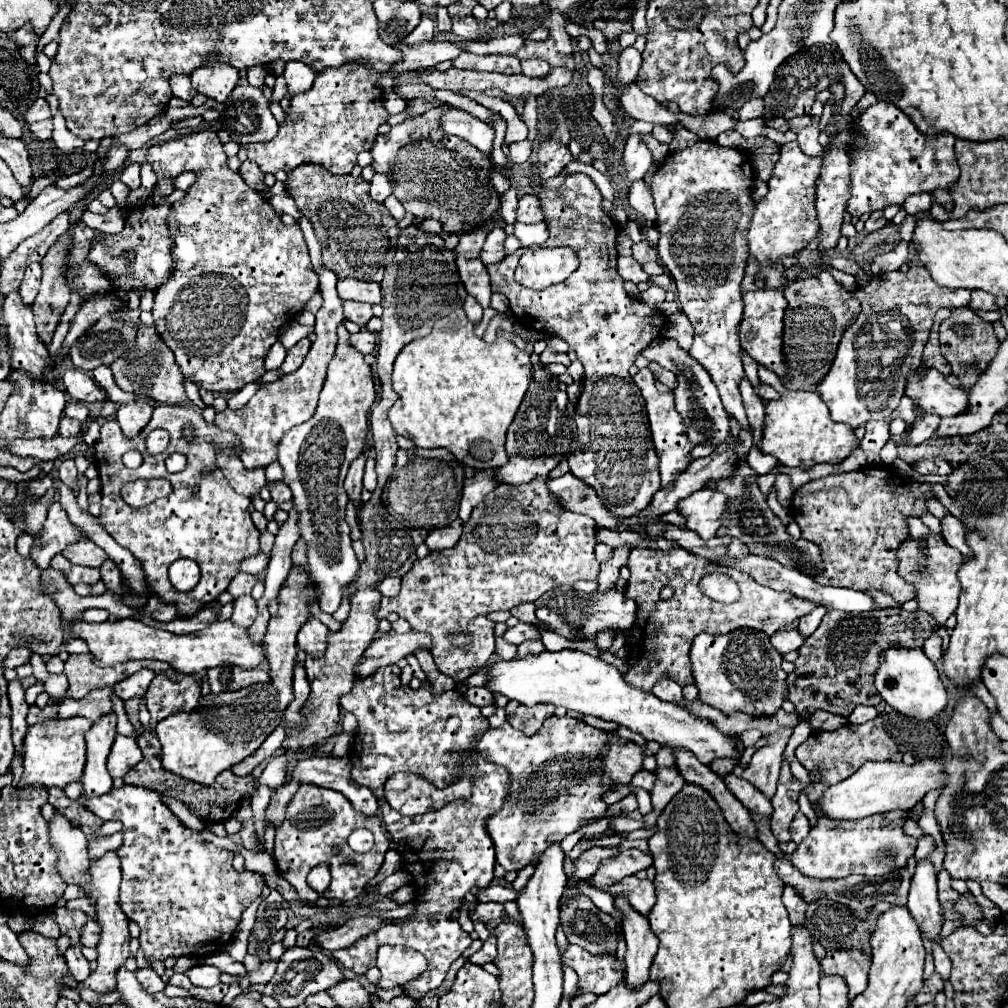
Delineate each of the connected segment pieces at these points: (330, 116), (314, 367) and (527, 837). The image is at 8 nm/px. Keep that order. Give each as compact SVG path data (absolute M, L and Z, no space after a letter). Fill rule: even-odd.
M397 41L395 49L403 53L403 59L397 65L363 60L353 67L341 65L317 73L309 91L293 95L289 99L289 109L285 109L285 121L279 125L279 133L275 135L275 139L247 145L249 161L257 163L263 173L275 173L279 169L291 171L303 161L313 161L317 165L323 165L333 175L349 175L357 163L357 155L373 147L379 125L389 119L389 113L383 107L381 91L377 87L379 77L405 69L431 69L441 61L455 59L463 51L463 43L429 41L407 45L405 41Z
M323 267L319 273L319 291L323 295L323 307L317 311L317 321L315 321L315 343L311 345L303 365L291 373L285 375L281 379L277 379L275 383L269 385L261 385L259 391L249 399L249 403L237 411L225 409L223 413L217 413L215 417L215 425L219 429L231 431L239 437L241 441L241 453L239 459L243 461L243 465L247 469L255 469L255 467L267 467L269 463L275 461L275 445L281 441L283 433L287 433L287 429L311 419L311 413L315 411L317 399L319 399L319 389L323 389L323 377L327 371L327 361L331 361L333 353L335 353L335 345L337 345L337 325L343 321L343 307L341 307L341 299L337 295L337 277L335 273L331 273L327 267Z
M571 715L549 717L533 737L519 733L509 723L487 731L485 751L469 755L465 773L473 771L471 761L477 757L485 757L487 761L511 771L509 801L487 821L487 831L497 849L497 879L503 879L505 873L519 871L533 859L539 859L551 843L563 841L565 835L575 833L583 819L593 823L597 817L605 815L607 805L601 801L601 795L607 787L601 785L603 771L599 749L603 749L607 739L607 731L589 727Z

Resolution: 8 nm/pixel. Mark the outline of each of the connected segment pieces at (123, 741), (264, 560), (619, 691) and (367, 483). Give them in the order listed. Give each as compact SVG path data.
M117 735L115 743L111 747L109 759L107 759L107 769L111 777L123 777L127 771L131 771L139 761L143 759L141 749L133 737L127 735Z
M259 553L259 555L249 557L247 561L243 561L241 571L245 571L245 573L253 573L253 575L259 575L259 573L267 567L267 563L269 563L269 555Z
M545 651L541 655L529 655L525 659L511 659L495 663L489 669L489 683L487 689L491 693L501 693L509 699L515 699L527 707L537 703L553 703L561 705L569 711L593 715L605 721L615 721L639 735L643 735L647 741L657 741L665 747L677 747L695 753L695 757L709 765L715 759L733 759L735 765L741 765L737 739L735 735L721 733L711 721L691 713L687 707L677 703L661 701L655 695L649 695L645 691L631 689L631 685L625 683L623 675L617 671L615 665L605 663L601 657L587 655L583 651L559 651L551 653Z
M367 459L367 465L365 465L365 477L363 477L363 487L367 491L375 491L377 489L377 473L375 473L375 461L373 459Z

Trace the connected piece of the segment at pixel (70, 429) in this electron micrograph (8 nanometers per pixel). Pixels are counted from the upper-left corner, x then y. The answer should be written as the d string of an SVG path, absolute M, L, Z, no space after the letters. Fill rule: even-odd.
M63 417L61 423L59 423L59 435L61 435L61 437L73 437L73 435L79 435L81 425L83 425L83 423L79 423L79 421L75 421L75 419Z

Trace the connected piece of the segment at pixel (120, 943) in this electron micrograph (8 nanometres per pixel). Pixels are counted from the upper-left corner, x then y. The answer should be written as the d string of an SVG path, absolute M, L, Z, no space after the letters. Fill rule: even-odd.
M107 851L101 859L93 861L89 865L89 873L91 873L91 883L85 889L87 897L95 897L95 909L97 909L97 923L101 925L101 941L97 945L97 969L95 973L89 975L89 979L83 983L83 987L93 989L99 995L111 993L117 987L117 969L129 959L129 929L127 929L127 917L125 913L119 909L117 899L119 899L119 881L121 881L121 867L119 867L119 857L113 851Z

